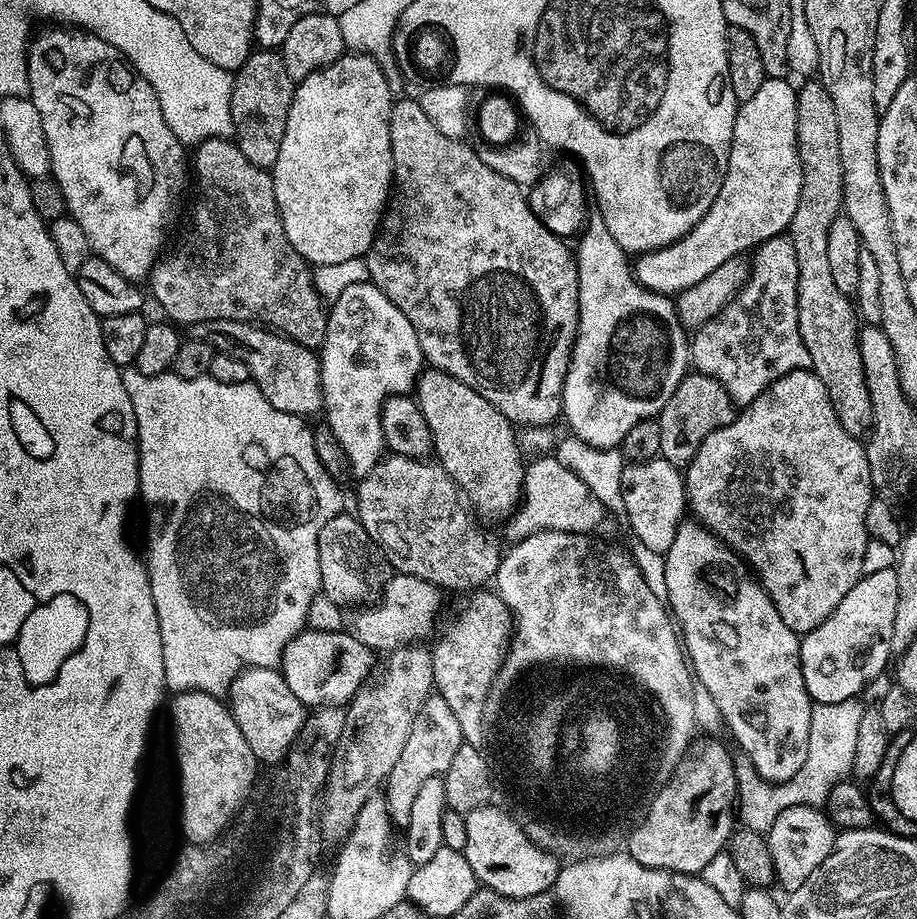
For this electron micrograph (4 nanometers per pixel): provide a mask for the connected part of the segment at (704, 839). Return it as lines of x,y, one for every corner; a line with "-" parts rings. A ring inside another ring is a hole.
708,744
701,750
697,756
693,755
689,759
689,767
683,770
683,773
679,775
679,779
675,780
675,783
671,784
671,787
667,789
659,797
658,800
652,806
651,815
648,816
647,823
643,827
639,828
639,832
632,837
632,855
638,863
647,868
661,868
667,872
687,872
689,874
700,874
703,867
718,853
725,851
726,845
729,843
729,839
734,832
734,825
732,826
732,818
734,822
734,805
737,803
737,790
735,780
735,766
733,764
733,753
728,753
726,749
720,744

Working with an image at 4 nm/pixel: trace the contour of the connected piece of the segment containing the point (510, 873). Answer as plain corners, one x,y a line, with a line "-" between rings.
481,806
467,813
464,818
466,846
463,853
477,881
491,892
509,896
512,900
548,892
555,885
562,867
561,861
544,848
539,848
523,830
517,831
503,807
492,807

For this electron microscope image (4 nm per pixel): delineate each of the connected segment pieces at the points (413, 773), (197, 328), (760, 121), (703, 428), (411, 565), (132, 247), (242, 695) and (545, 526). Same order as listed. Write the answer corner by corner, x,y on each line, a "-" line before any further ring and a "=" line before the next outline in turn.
437,692
431,693
413,718
402,751
384,780
384,787
386,786
384,803
391,823
395,827
407,827
411,803
414,802
419,787
427,778
443,775
461,743
463,736
457,732
456,719
448,711
445,700
=
214,320
211,324
193,324
190,332
198,340
220,336
214,340
215,347
246,362
251,383
262,390
274,410
305,418
312,418
315,412
317,415
321,411
324,395
320,389
320,364
313,349
304,348
271,328
247,320
=
766,78
762,86
758,86
754,98
743,101
737,107
728,169
724,175
722,190
718,190
718,198
714,198
708,213
682,239
667,244
665,248
656,248
635,257
636,283
661,294
685,292
690,286
702,282
702,278
706,278
710,270
718,270
722,262
755,249
757,244
781,235
791,225
794,210
798,210
798,198
802,194
802,166
796,145
796,88
788,85
788,82
784,78
=
692,370
678,382
674,394
670,394
670,402
661,410
658,417
660,429
659,459
670,462
675,468
687,469
688,463
698,454
698,446
714,430
734,422
738,415
738,405
732,400
732,395
714,378
=
388,454
357,484
354,515
399,575
422,578
441,589
467,590
479,589
495,577
502,547
480,528
481,521
466,507
460,489
439,463
=
48,26
41,36
33,35
28,45
26,53
28,58
28,81
30,90
28,96
38,106
38,114
42,117
42,134
46,134
46,146
50,154
50,166
52,167
51,179
58,182
62,190
62,198
66,198
68,207
67,215
82,226
86,233
86,238
90,242
92,252
105,260
122,278
133,282
147,281
152,275
152,268
162,255
164,244
164,223
168,220
168,211
172,208
172,199
180,192
180,187
184,184
184,172
186,176
186,156
184,160
185,145
166,126
166,118
162,118
162,110
158,106
158,98
154,94
152,87
147,80
125,60
123,54
117,50
110,42
98,38
93,32
83,31
75,26
=
245,667
237,672
230,685
230,711
242,738
252,748
257,761
272,764
288,752
288,747
296,740
296,735
306,728
306,705
286,686
283,675
276,668
=
544,454
525,467
520,505
507,519
506,536
516,543
530,534
564,532
590,534
606,518
606,509
588,486
572,470
562,466
556,457

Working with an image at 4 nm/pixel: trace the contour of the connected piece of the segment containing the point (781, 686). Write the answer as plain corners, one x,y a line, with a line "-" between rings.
685,519
680,527
677,528
674,542
666,554
662,569
665,592
663,592
663,595
666,597
667,607
670,609
675,623
678,625
678,632
682,637
682,644
686,649
687,659
690,661
690,667
695,679
698,681
699,687
701,684
712,695
712,700
716,703
717,710
724,715
724,720
728,723
728,728
732,731
733,738
740,743
739,751
743,755
748,756
750,762
756,767
758,776
762,777
764,781
771,781
773,785
780,786
785,782
792,781
795,774
798,773
798,770
802,768
807,754
810,701
808,699
808,691
804,685
804,679
802,678
802,670
800,669
801,637
794,630
790,630
790,626
786,626
786,622
782,622
782,614
778,614
774,602
768,597
768,593
760,587
755,579
739,580
734,573
727,572
724,569
724,559
727,556
730,556
729,549
725,547
720,537
715,536
714,533
701,526
695,519

